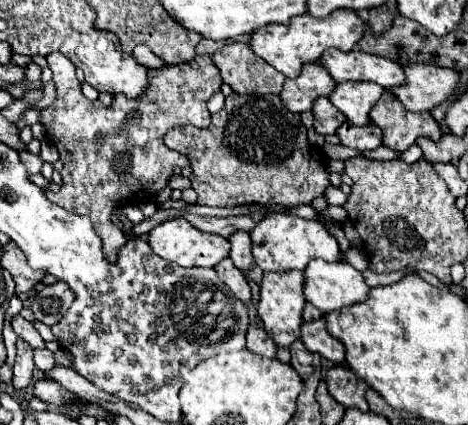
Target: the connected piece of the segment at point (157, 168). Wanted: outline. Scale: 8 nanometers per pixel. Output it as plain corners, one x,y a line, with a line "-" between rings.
53,52
47,56
47,66
53,72
53,84
57,88
57,98
55,102
41,110
41,126
47,132
47,138
55,144
59,150
59,160
63,162
61,168
61,190
55,192
45,192
45,196
65,208
67,212
73,214
85,214
91,218
95,232
101,236
105,244
105,256
109,260
117,258
117,252
121,244
125,244
125,234
117,230
117,226
111,222
111,212
123,206
125,202
131,202
135,198
143,196
155,196
161,188
169,184
169,178
173,174
175,166
189,166
189,160
185,154
175,152
163,144
163,136
169,128
173,126
209,126
211,124
211,114
207,110
207,100
221,90
221,78
217,76
217,68
213,68
211,56
195,56
193,60
185,64
171,64
163,68
155,68
149,72
149,84
145,92
133,100
127,96
115,94
111,106
103,106
99,100
87,100
79,88
79,80
75,76
75,66
59,52

